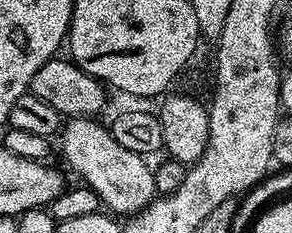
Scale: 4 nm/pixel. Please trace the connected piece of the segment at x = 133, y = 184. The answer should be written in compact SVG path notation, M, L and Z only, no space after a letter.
M72 117L61 126L62 157L79 173L81 184L98 193L111 214L135 215L155 200L154 169L147 158L112 139L109 128L92 117Z

